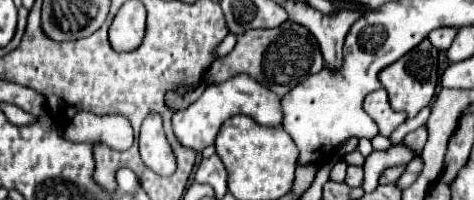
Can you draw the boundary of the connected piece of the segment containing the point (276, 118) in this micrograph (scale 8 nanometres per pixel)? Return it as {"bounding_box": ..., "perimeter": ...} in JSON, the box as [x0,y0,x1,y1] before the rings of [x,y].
{"bounding_box":[172,73,282,153],"perimeter":[[[240,73],[222,83],[208,85],[206,91],[192,105],[188,105],[182,111],[176,111],[172,115],[172,131],[182,147],[200,153],[204,147],[214,143],[222,123],[234,115],[248,115],[264,127],[280,127],[282,125],[282,107],[280,107],[278,95],[274,95],[270,89],[262,87],[250,75]]]}

